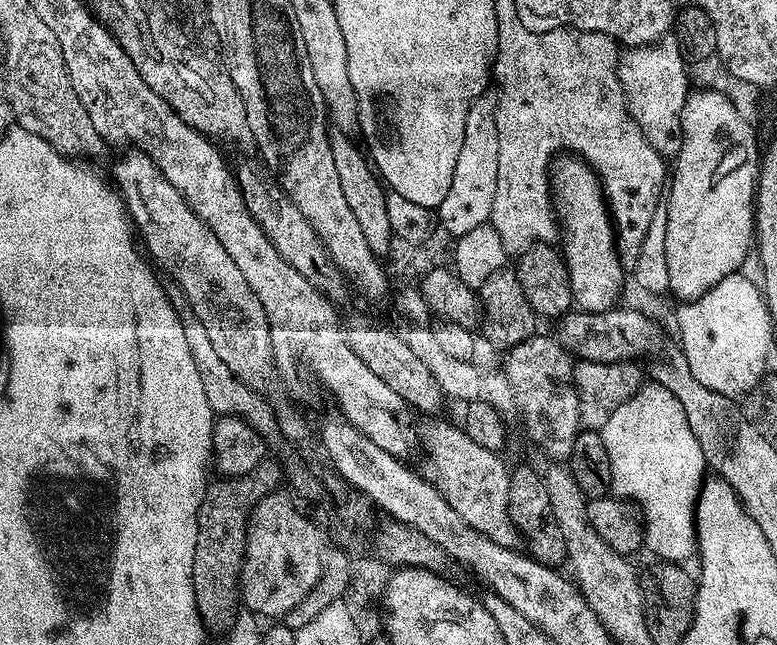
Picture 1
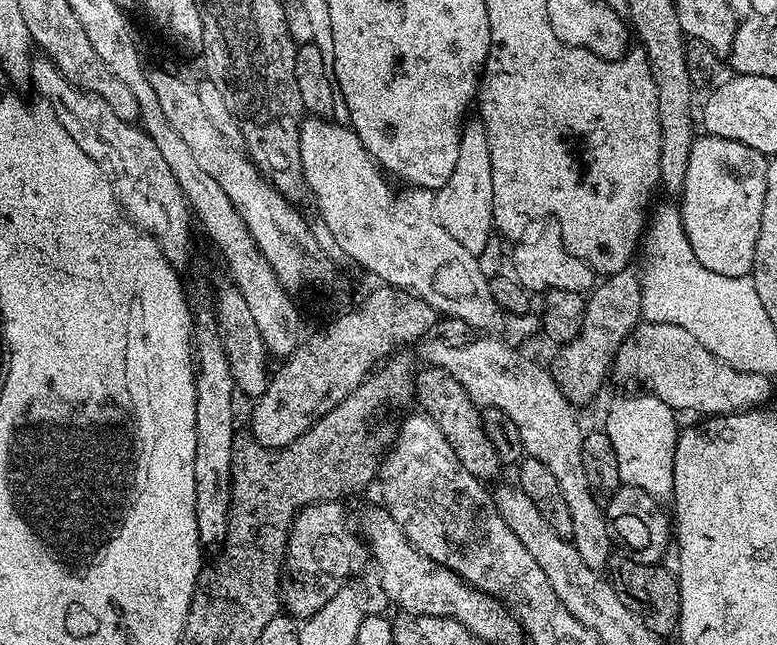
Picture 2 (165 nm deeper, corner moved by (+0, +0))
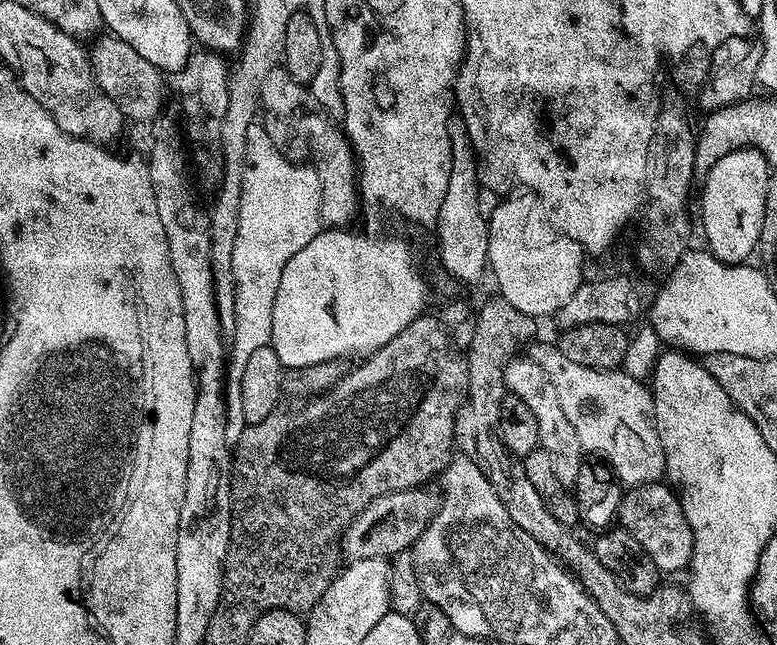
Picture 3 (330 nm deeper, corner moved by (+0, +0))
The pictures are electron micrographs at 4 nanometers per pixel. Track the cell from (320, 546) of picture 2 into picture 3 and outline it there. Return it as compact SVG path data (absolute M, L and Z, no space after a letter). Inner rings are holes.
M421 486L418 488L407 488L401 492L387 492L371 502L359 512L350 522L350 526L344 532L342 541L342 552L349 561L361 560L362 558L393 558L399 552L407 553L415 545L419 536L424 533L426 526L434 518L436 511L440 509L441 497L431 492L431 487Z

